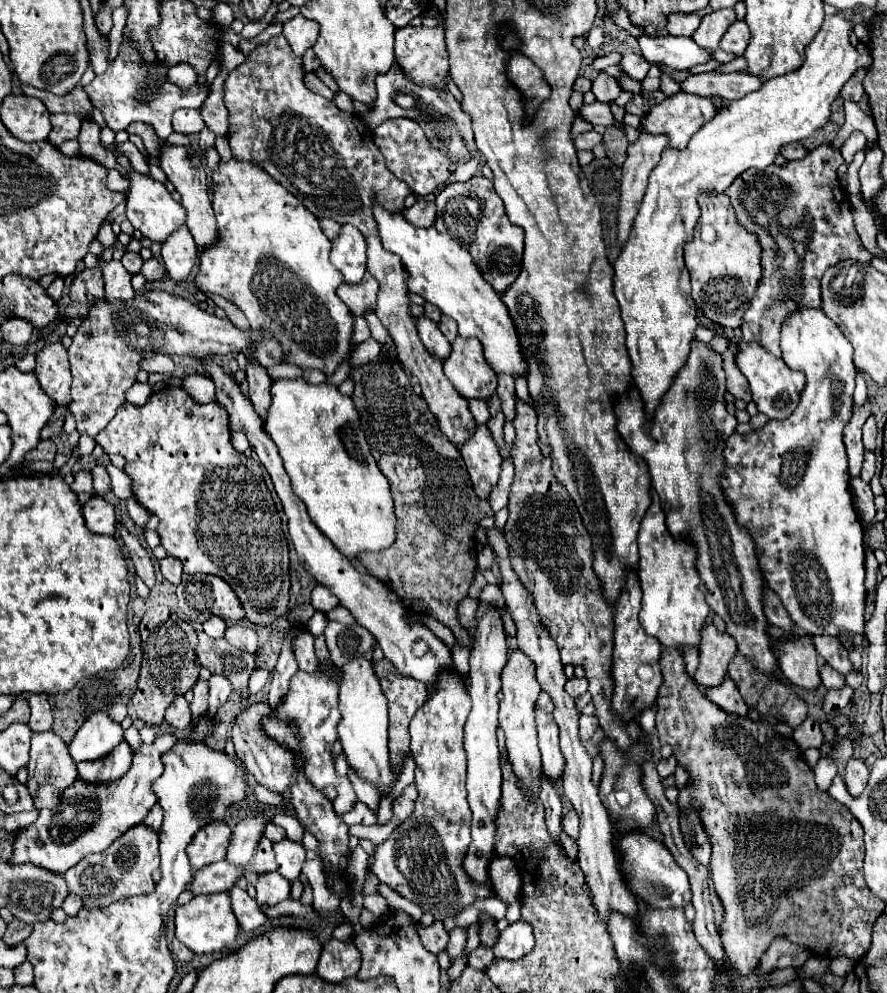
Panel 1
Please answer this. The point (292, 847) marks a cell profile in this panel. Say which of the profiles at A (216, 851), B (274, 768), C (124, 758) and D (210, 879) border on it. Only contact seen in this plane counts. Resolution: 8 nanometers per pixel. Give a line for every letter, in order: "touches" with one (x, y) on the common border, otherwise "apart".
A: apart
B: apart
C: apart
D: apart

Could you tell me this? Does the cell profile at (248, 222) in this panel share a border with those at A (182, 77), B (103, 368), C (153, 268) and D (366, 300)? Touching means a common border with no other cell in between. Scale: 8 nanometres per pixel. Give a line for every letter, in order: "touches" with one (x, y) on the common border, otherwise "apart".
A: apart
B: touches (273, 337)
C: apart
D: touches (342, 300)

